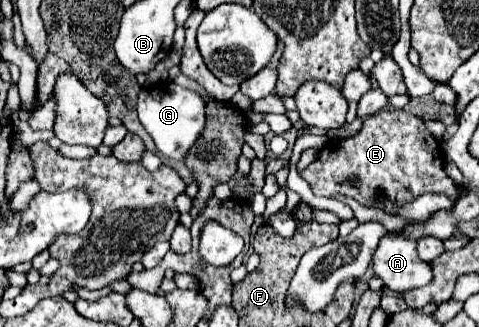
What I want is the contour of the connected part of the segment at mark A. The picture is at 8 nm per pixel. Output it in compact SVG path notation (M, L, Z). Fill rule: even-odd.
M396 234L382 238L372 268L392 292L406 292L432 282L432 266L418 258L416 244Z

